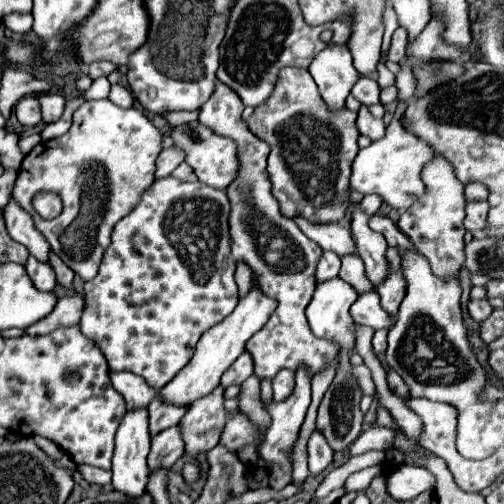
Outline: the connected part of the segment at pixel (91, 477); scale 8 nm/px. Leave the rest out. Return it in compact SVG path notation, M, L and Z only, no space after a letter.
M78 466L78 472L82 472L84 480L90 484L110 484L110 470L102 470L102 468L94 468L94 466Z

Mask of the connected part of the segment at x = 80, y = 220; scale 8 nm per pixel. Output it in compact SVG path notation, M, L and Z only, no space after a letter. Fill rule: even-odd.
M110 100L84 102L84 106L74 112L72 126L66 134L68 140L60 136L40 142L22 160L14 200L34 216L34 224L38 224L38 230L46 236L52 252L82 280L90 280L98 272L114 224L134 208L140 194L154 182L156 158L162 152L162 134L140 110L124 110ZM62 141L68 145L62 145ZM116 150L124 150L124 154L114 154ZM38 190L52 190L62 196L64 208L58 218L42 220L34 212L30 200Z

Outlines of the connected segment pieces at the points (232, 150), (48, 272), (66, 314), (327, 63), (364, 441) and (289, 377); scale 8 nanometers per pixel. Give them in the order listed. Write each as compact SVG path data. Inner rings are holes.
M200 122L174 128L172 138L174 138L174 146L178 146L180 150L186 152L186 162L194 168L194 172L202 184L218 188L218 190L226 190L230 186L230 182L234 180L234 176L238 176L238 168L240 168L238 148L230 138L214 134L210 128L202 126Z
M30 256L26 262L26 272L40 292L52 292L54 290L56 276L54 276L54 270L50 268L50 264L42 264Z
M66 296L60 298L58 304L54 306L54 312L50 312L50 316L46 316L46 320L38 320L38 324L32 324L30 328L26 328L28 336L40 336L40 334L50 334L56 328L62 326L72 326L80 322L84 310L84 298L82 296Z
M326 46L318 56L314 56L308 72L312 74L330 112L338 112L346 106L346 96L362 78L362 74L354 68L346 46Z
M374 424L372 428L368 428L366 432L362 432L358 436L358 440L350 446L350 456L368 452L368 450L390 450L396 442L396 432L392 428Z
M282 368L282 372L278 372L278 376L272 378L272 388L274 388L274 400L284 400L286 396L290 396L294 388L294 372Z

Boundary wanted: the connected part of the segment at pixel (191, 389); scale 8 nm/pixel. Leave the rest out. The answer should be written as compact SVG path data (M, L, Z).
M252 278L252 288L246 296L242 296L238 300L238 306L234 308L232 314L228 314L222 322L218 322L216 326L212 326L208 332L202 334L202 338L196 344L194 356L190 358L190 362L160 390L160 398L178 406L190 406L194 400L210 394L218 384L220 384L220 376L224 374L224 370L244 352L246 342L268 322L268 318L272 316L274 308L278 306L278 302L270 296L266 296L260 288L256 278Z

